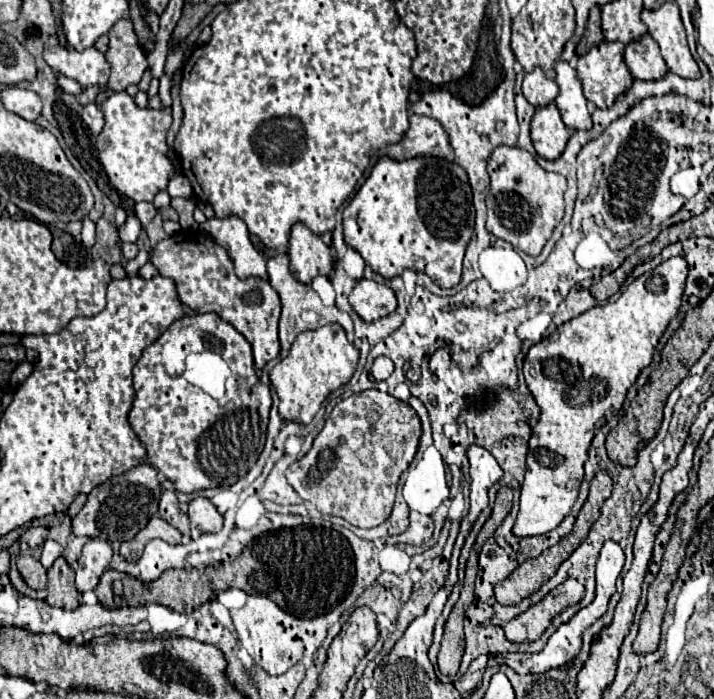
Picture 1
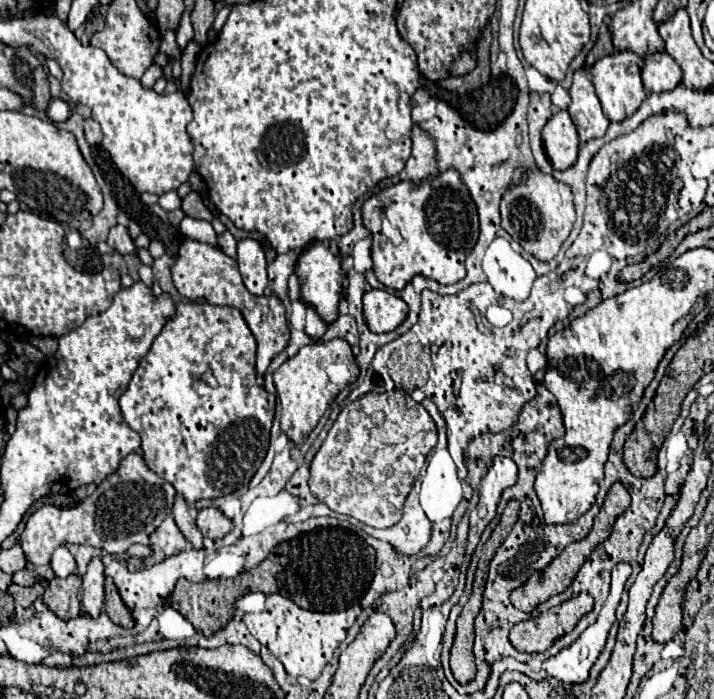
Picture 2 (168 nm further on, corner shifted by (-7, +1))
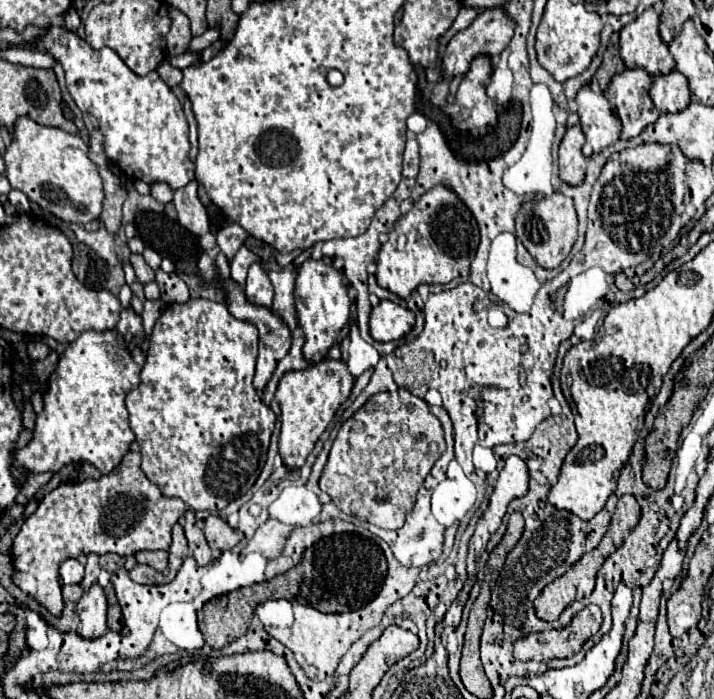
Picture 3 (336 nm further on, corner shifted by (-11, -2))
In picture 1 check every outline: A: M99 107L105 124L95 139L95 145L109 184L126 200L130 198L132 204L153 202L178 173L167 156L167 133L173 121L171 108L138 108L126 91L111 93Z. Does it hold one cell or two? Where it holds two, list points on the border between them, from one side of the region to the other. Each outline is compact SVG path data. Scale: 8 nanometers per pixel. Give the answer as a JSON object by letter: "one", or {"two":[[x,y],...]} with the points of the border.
{"A":"one"}

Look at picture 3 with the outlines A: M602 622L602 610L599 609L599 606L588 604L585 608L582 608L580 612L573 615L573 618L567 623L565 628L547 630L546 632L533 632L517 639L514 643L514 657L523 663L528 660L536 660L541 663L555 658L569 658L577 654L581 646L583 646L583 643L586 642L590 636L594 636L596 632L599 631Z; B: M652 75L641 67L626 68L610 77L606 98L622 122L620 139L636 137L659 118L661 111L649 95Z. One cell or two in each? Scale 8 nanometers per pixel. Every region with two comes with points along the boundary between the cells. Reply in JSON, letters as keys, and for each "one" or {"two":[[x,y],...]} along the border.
{"A":"one","B":"one"}

